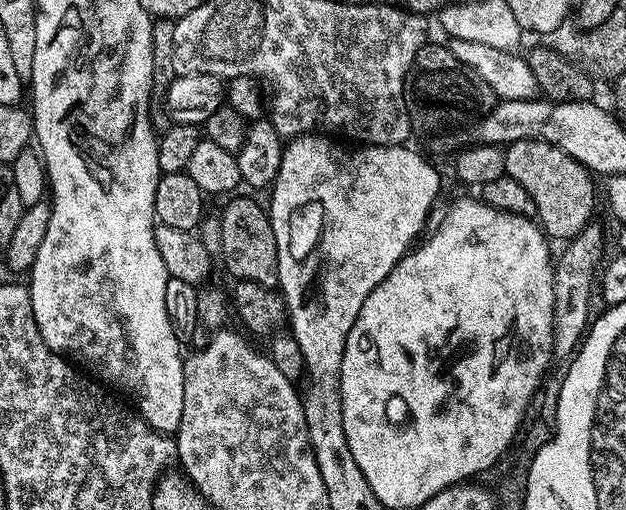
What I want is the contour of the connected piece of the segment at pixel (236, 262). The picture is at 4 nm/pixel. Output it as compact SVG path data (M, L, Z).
M231 197L231 202L220 213L222 223L222 248L220 257L231 274L231 279L255 282L271 288L278 284L278 249L272 232L270 216L265 205L254 198Z

